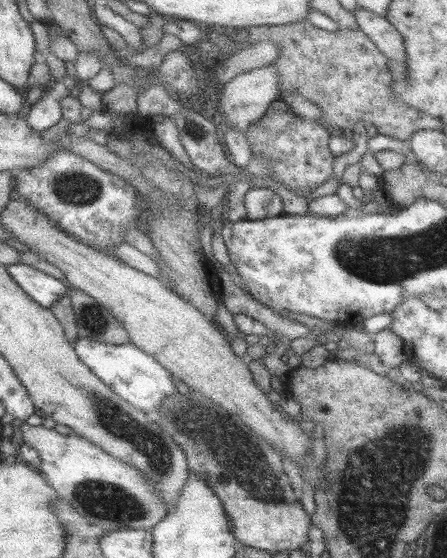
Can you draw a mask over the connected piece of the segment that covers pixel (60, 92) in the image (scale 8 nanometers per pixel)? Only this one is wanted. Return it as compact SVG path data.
M67 74L61 81L53 82L45 88L42 97L28 112L30 125L38 131L49 130L63 119L63 100L76 94L75 81Z

